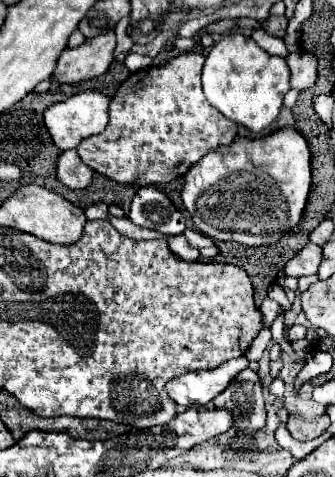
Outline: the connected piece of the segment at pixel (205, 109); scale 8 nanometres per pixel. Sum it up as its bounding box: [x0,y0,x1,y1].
[78,53,236,187]

